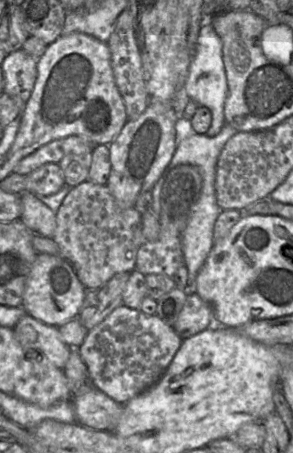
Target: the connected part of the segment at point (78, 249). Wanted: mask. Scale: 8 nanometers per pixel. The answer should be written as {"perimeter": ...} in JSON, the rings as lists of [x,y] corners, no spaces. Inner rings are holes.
{"perimeter":[[[88,180],[72,187],[56,212],[56,229],[52,236],[59,248],[61,258],[73,267],[84,288],[95,290],[121,272],[135,269],[139,248],[147,242],[142,233],[141,213],[135,208],[120,208],[111,195],[107,185],[99,185]]]}

